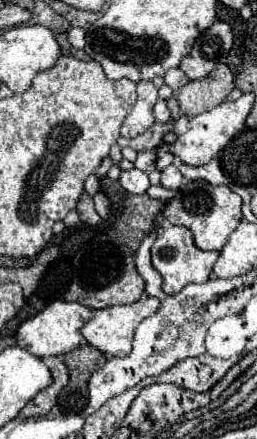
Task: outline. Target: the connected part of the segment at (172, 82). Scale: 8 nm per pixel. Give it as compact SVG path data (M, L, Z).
M172 68L172 70L168 70L168 72L166 72L164 82L166 82L172 90L178 90L180 86L184 86L184 84L188 82L188 76L186 76L180 68Z

